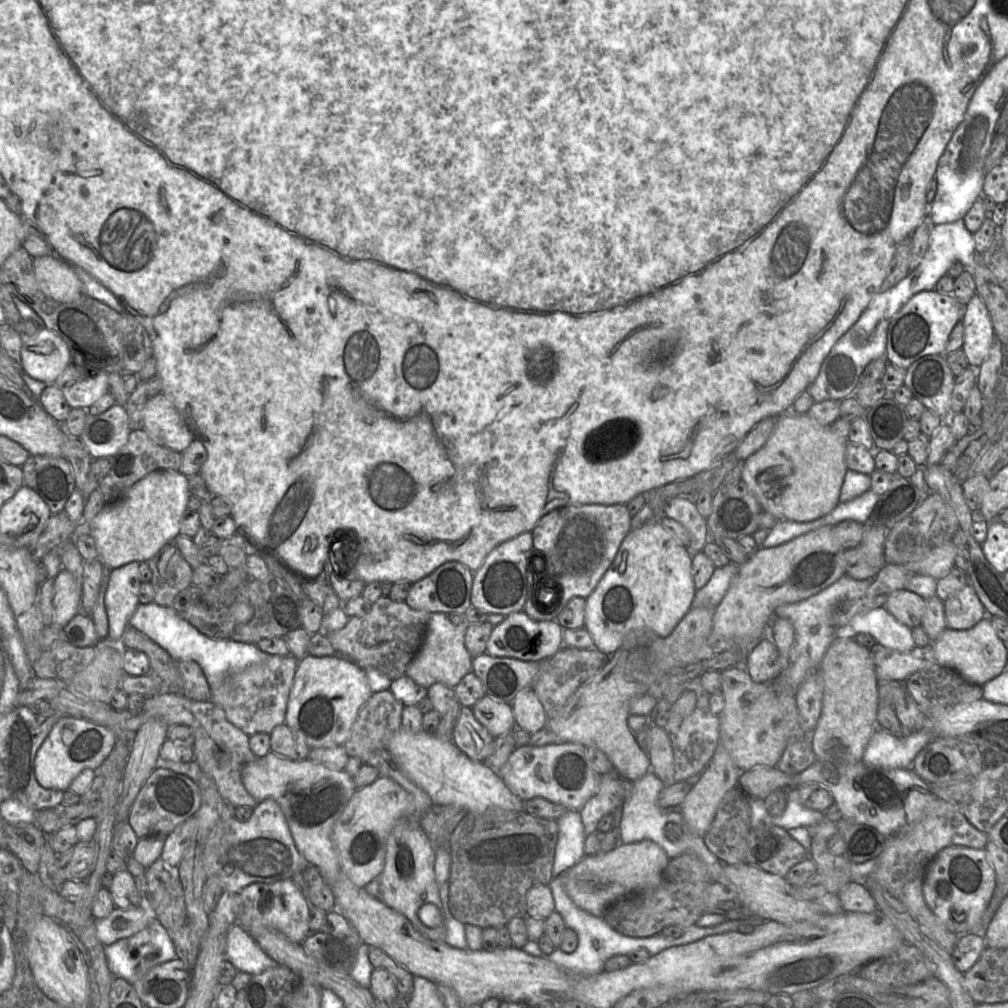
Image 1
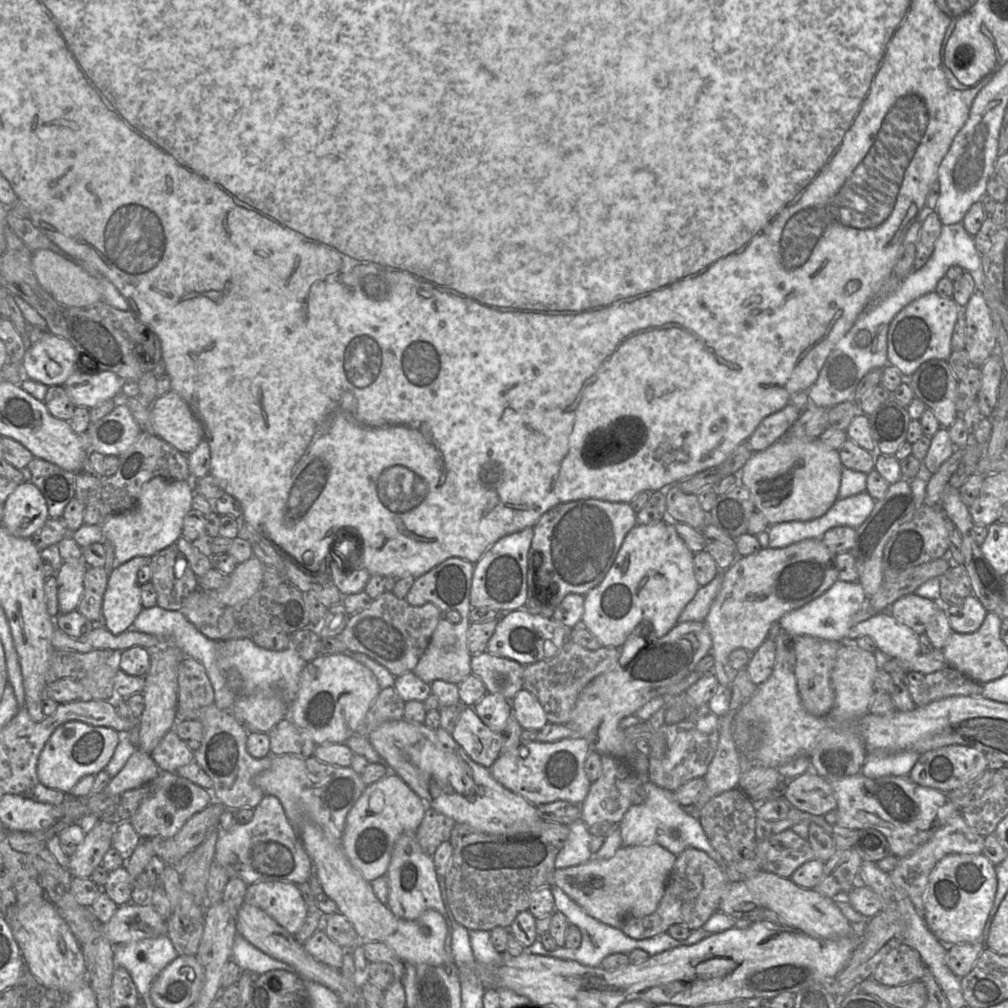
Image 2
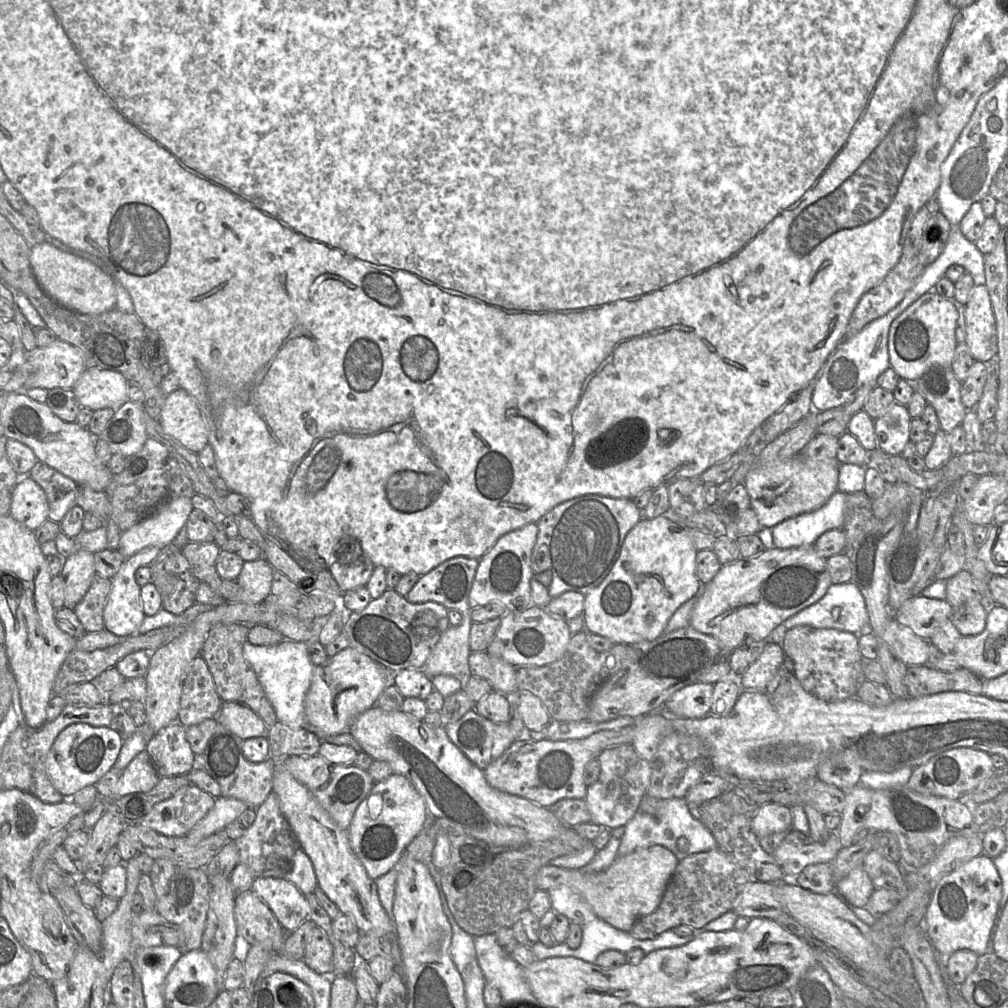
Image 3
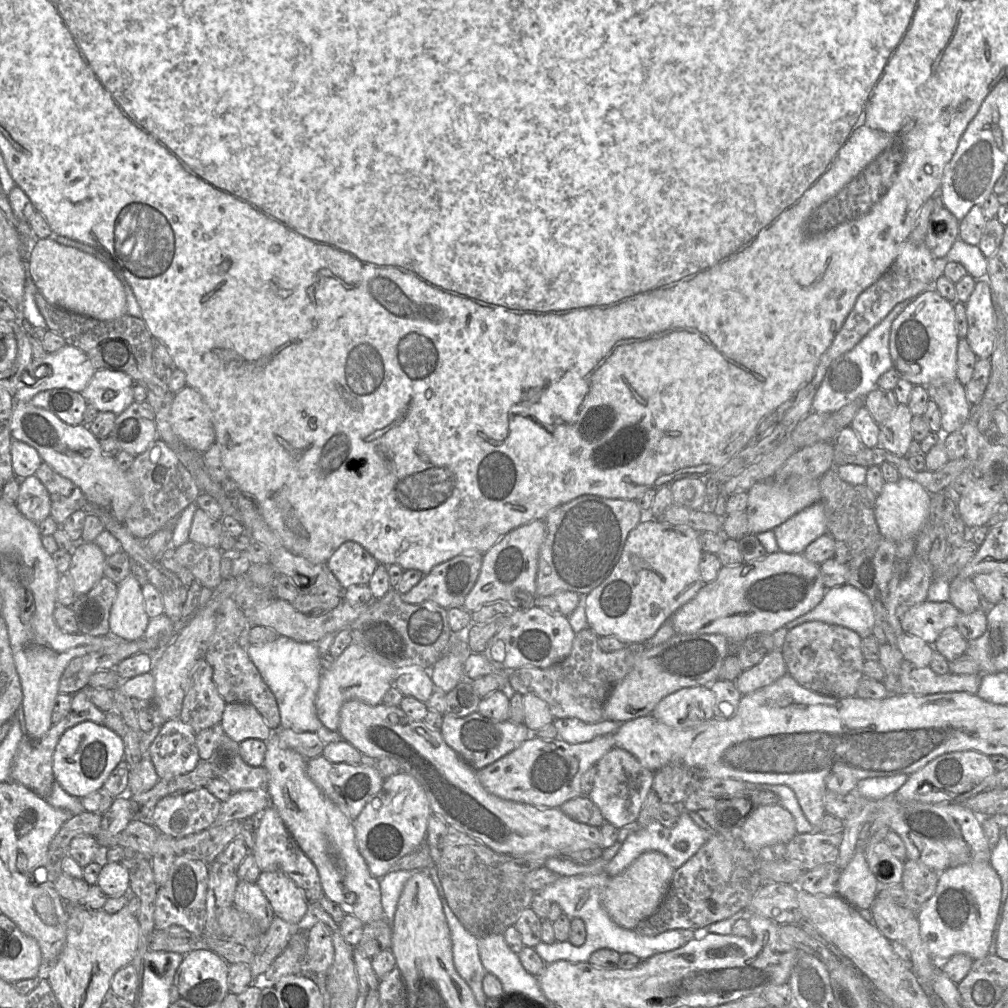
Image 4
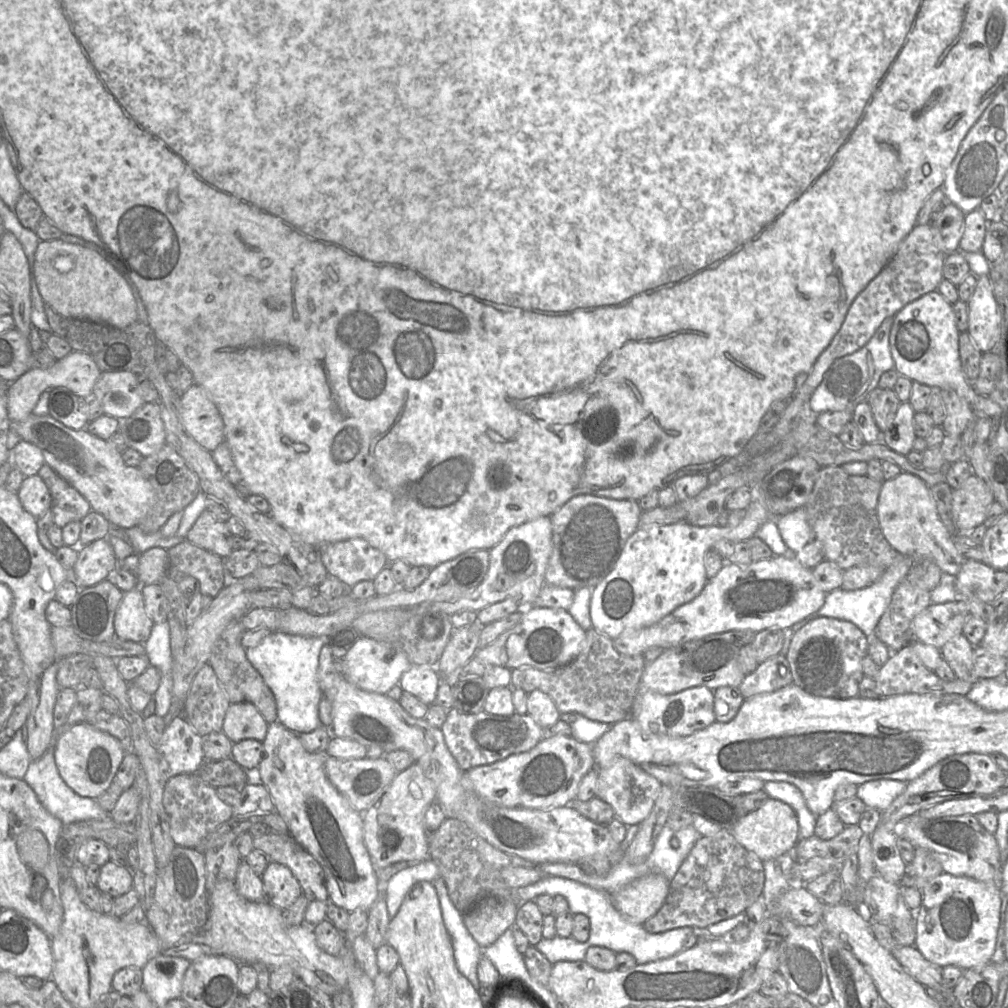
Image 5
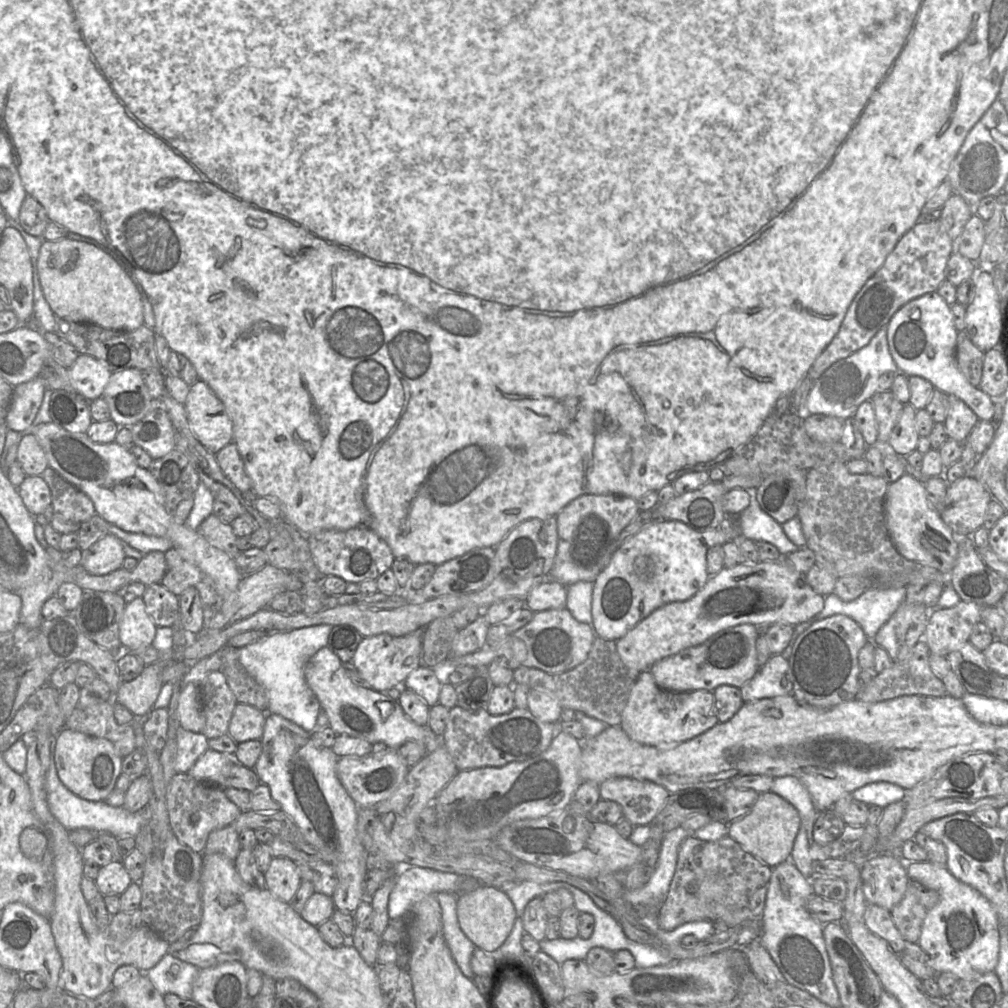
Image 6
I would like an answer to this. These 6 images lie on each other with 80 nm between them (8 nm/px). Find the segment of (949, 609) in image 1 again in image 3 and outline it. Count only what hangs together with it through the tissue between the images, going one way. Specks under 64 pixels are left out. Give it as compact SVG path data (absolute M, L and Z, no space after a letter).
M968 601L955 607L952 622L962 636L980 634L986 627L988 603Z

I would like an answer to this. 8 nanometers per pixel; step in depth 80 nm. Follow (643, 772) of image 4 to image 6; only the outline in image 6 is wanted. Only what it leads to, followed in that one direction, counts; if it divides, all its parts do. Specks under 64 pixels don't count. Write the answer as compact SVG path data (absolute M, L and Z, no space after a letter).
M614 777L599 784L602 800L617 802L634 827L650 825L669 797L661 785L628 777Z

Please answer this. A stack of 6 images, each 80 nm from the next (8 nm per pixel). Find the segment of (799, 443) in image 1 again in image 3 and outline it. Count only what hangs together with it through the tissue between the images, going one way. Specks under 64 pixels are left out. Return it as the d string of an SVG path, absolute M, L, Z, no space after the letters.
M795 455L769 467L752 468L742 484L761 527L773 528L789 518L821 508L838 491L839 465L837 458L814 461Z

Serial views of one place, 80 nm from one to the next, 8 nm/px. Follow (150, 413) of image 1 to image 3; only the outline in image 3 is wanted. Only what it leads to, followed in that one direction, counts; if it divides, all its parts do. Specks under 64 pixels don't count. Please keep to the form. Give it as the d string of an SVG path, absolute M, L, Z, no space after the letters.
M183 388L166 396L160 423L165 433L196 454L208 444L206 422L195 399Z

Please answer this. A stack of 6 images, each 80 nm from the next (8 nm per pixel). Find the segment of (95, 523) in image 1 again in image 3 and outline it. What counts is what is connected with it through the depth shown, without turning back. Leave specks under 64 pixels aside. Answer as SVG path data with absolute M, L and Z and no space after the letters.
M170 497L159 504L139 523L122 532L117 550L127 559L145 547L161 549L173 543L194 509L191 499Z

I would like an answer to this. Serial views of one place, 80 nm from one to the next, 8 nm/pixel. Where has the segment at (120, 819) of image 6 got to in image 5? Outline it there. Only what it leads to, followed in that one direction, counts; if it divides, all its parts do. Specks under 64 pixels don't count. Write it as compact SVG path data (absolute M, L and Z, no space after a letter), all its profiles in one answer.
M51 744L45 754L30 762L24 775L25 782L32 788L42 806L63 825L84 820L98 820L109 817L96 799L82 797L71 790L59 775L54 759L55 744Z

